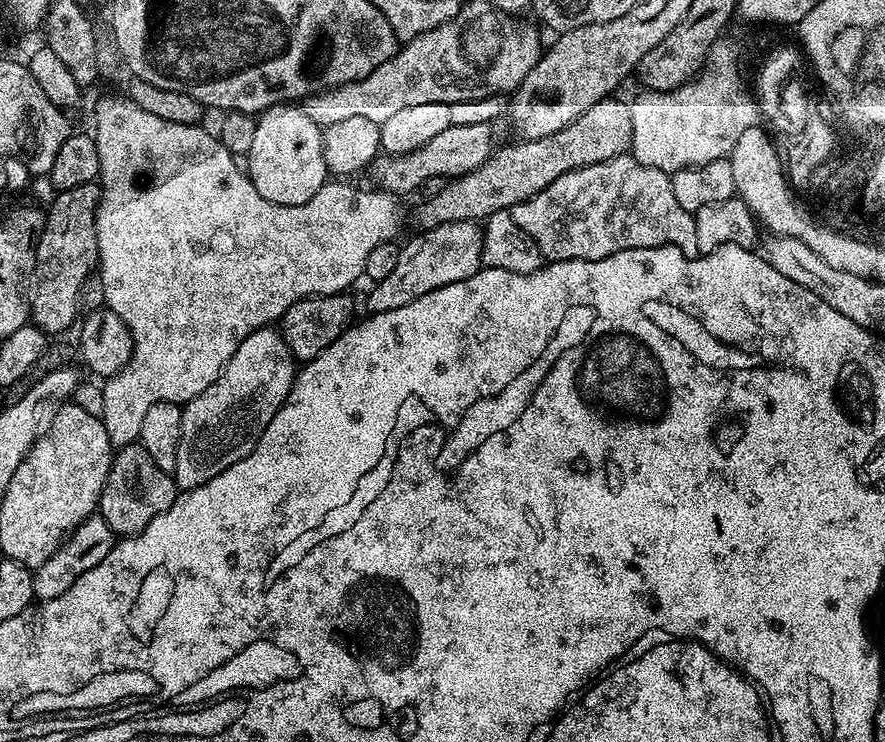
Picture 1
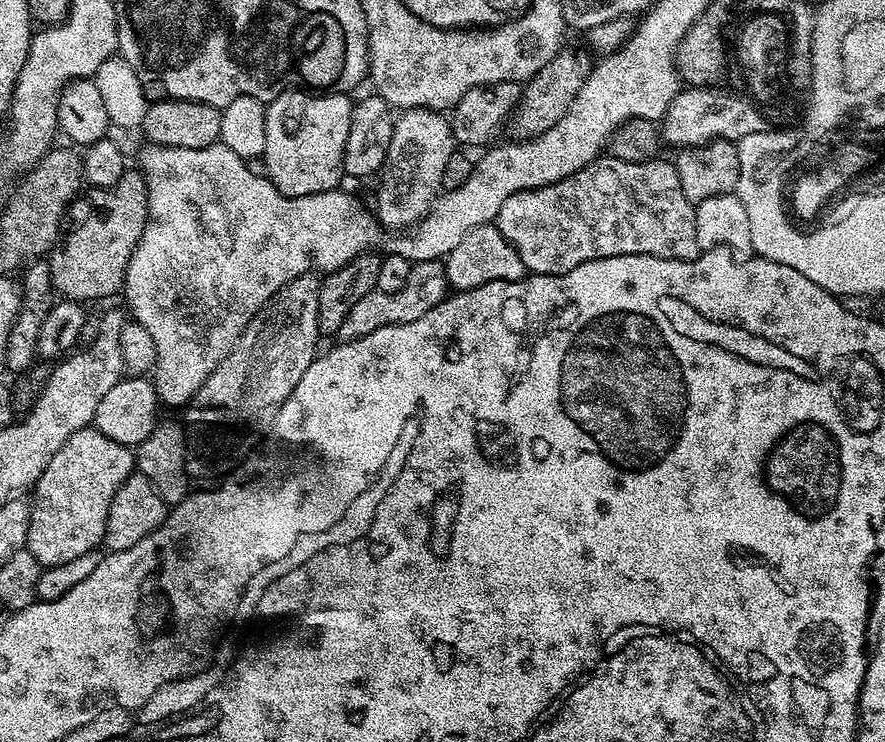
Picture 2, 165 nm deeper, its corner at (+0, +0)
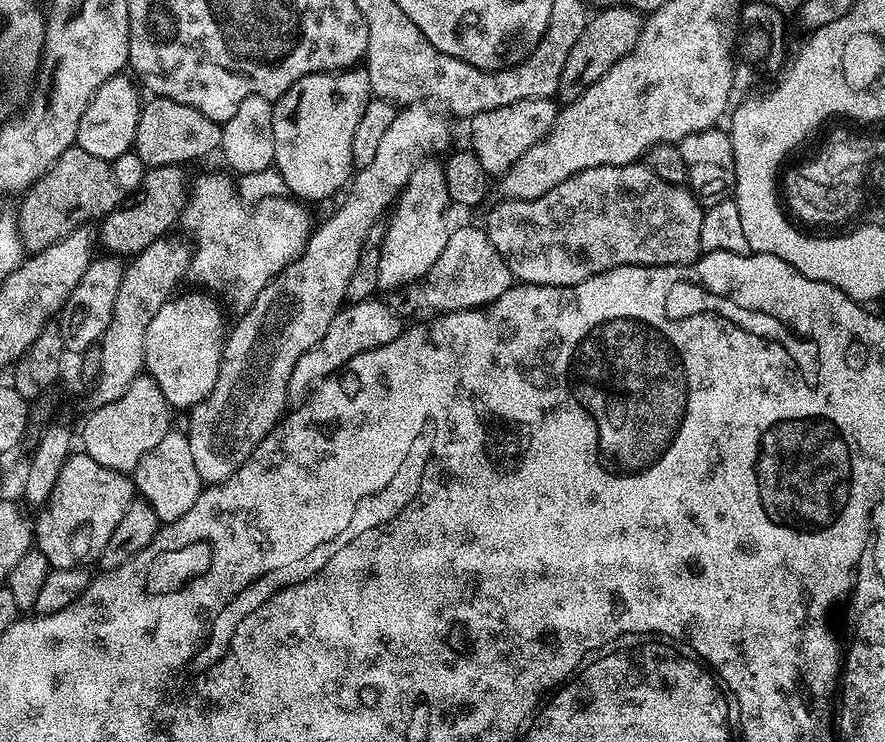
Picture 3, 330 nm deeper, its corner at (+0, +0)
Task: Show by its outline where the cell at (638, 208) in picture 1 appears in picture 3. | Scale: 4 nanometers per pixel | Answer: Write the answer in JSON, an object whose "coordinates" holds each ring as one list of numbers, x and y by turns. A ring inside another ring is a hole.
{"coordinates":[[644,162,623,164,622,166,594,166,593,168,576,172,570,178,566,178,566,182,558,182,558,186,554,186,554,190,546,190,546,194,542,194,542,198,534,198,533,200,509,200,504,198,499,202,501,204,488,216,486,231,490,242,494,242,494,250,498,250,498,254,502,254,502,258,506,262,508,269,512,271,513,277,517,281,526,284,549,284,550,286,561,288,571,284,580,284,586,278,596,276,600,272,605,272,618,266,630,266,631,264,637,264,638,266,692,264,695,260,699,260,702,255,700,239,702,238,702,218,704,217,705,209,687,187,671,184,662,178,658,178,658,174,654,174,654,170,650,170,647,163]]}

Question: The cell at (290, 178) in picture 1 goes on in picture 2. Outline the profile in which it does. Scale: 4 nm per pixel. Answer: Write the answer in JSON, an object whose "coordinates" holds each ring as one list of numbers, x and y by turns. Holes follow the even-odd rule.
{"coordinates":[[289,90,267,105,266,150,263,160,266,162,268,179,284,196,309,196,341,187,340,180,345,179,344,155,346,138,350,138,353,103,353,97,342,92,313,94,308,90]]}

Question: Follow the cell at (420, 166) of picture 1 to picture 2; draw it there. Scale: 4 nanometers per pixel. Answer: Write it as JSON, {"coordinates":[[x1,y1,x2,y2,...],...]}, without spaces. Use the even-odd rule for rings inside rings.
{"coordinates":[[561,47,560,53,550,58,550,62,546,62,546,66,542,66,542,70,538,70,538,74,534,74,532,79,523,85,520,101,510,117,510,128,512,124,512,132,516,135,513,137,517,141,533,140,550,130,550,126,554,126,554,122,558,122,558,118,562,118,562,114,570,110,578,90,582,90,582,82,586,82,586,78,592,73,593,57,587,51,579,52,576,48,568,47]]}

